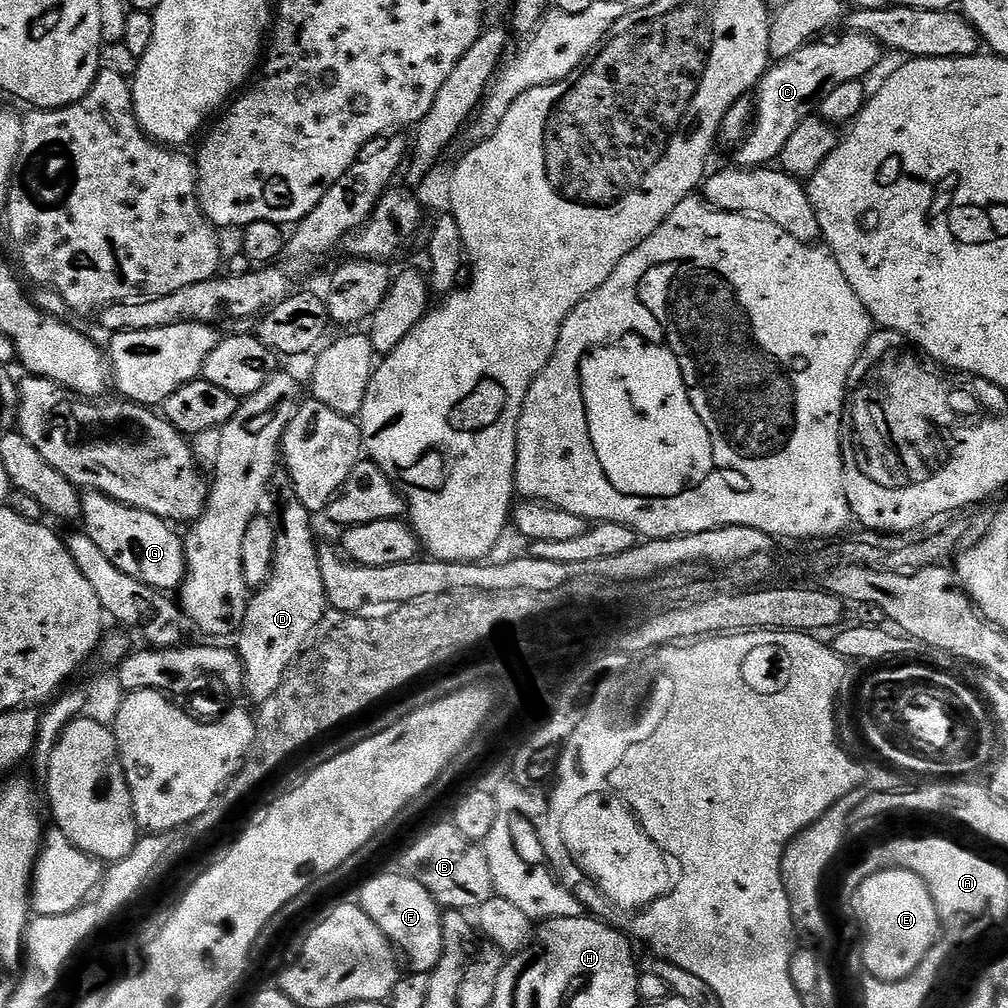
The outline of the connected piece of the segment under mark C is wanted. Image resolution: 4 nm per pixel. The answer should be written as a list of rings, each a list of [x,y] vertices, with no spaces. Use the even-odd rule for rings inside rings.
[[[851,30],[845,33],[845,36],[840,36],[837,40],[828,40],[825,44],[809,42],[803,48],[794,50],[794,54],[775,61],[764,73],[754,89],[754,115],[748,134],[735,149],[735,152],[737,151],[735,163],[739,167],[763,168],[779,161],[782,146],[786,146],[790,134],[794,134],[794,130],[798,130],[800,123],[813,115],[814,102],[819,101],[820,97],[830,90],[834,90],[834,86],[842,86],[842,82],[863,81],[864,76],[870,75],[879,66],[882,45],[878,41]]]

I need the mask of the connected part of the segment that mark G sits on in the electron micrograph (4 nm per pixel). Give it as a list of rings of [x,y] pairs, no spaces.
[[[85,491],[80,502],[83,532],[97,544],[102,554],[106,554],[106,558],[110,558],[110,562],[114,562],[114,566],[118,566],[118,570],[122,570],[122,574],[130,574],[130,578],[160,594],[172,594],[168,592],[175,588],[177,591],[183,585],[188,569],[184,541],[169,521],[146,510],[111,500],[101,492]]]

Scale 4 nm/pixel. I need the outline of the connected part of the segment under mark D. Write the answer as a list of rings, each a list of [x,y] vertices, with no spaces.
[[[277,470],[270,478],[268,496],[276,499],[272,573],[261,588],[251,593],[244,621],[239,626],[237,640],[234,640],[234,647],[244,664],[243,691],[248,692],[255,702],[270,698],[270,694],[278,690],[314,626],[318,626],[324,613],[329,611],[326,586],[322,586],[322,570],[318,566],[320,548],[312,533],[314,516],[302,506],[287,470]]]

